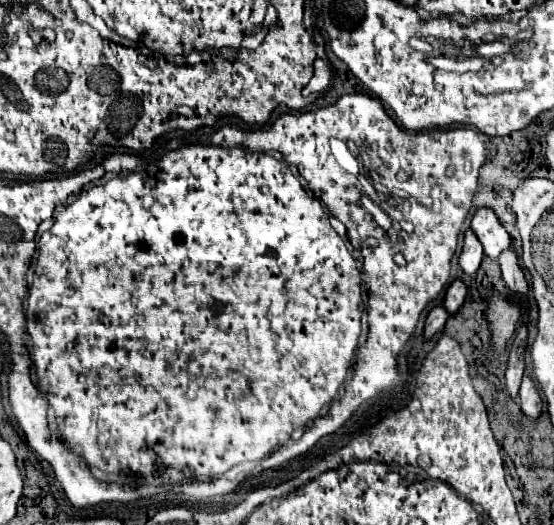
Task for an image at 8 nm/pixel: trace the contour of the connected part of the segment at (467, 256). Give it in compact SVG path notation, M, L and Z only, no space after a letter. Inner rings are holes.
M468 228L466 230L466 238L464 238L464 248L462 248L462 254L460 254L460 266L466 274L474 276L474 272L478 270L480 262L482 262L482 244L480 240L476 238L476 234Z

